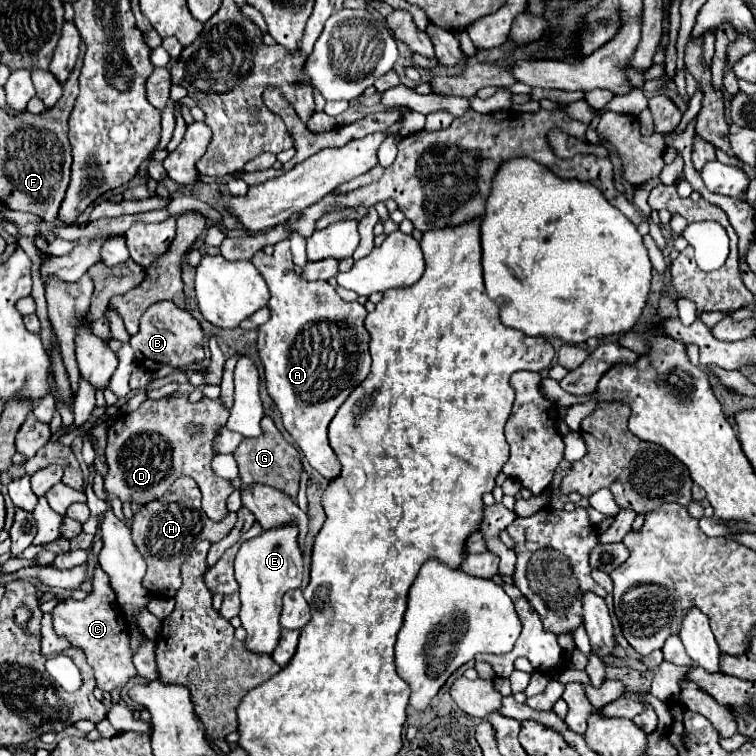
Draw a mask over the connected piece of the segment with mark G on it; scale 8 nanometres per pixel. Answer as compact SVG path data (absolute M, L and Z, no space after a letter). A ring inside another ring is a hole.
M265 416L261 420L261 428L263 434L259 438L247 438L239 444L239 448L235 450L235 458L239 464L239 476L241 476L241 488L247 488L255 482L267 484L267 486L275 486L277 490L285 492L287 496L295 498L297 490L299 490L299 474L301 474L301 458L295 446L291 446L283 434L277 430L275 422Z

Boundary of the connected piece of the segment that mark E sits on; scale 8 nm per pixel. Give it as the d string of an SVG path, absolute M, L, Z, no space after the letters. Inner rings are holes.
M285 524L279 528L263 530L259 536L245 540L235 558L235 580L239 582L241 598L241 626L247 630L245 646L251 652L271 654L279 642L281 626L281 598L285 592L301 586L303 556L297 542L297 526Z

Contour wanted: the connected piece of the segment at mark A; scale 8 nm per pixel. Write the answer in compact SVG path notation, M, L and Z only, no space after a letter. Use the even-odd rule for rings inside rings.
M287 240L275 244L273 256L267 256L263 250L259 250L257 254L253 254L251 262L263 274L271 292L271 300L269 300L271 318L257 328L257 344L255 344L265 370L267 392L273 398L275 406L279 408L283 416L283 424L293 436L295 446L305 454L305 458L317 472L321 472L327 480L331 480L339 476L341 464L329 446L327 426L335 416L335 412L339 410L339 406L367 378L371 370L371 354L369 354L371 336L363 324L367 310L359 302L345 302L329 282L301 280L299 274L295 274L293 270L291 248Z

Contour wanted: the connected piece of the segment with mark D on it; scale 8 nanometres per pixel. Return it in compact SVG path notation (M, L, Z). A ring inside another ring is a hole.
M187 396L145 400L139 410L119 416L109 426L105 448L109 474L105 476L105 490L115 494L121 502L147 504L155 498L161 498L177 478L191 476L203 494L201 504L205 514L211 520L221 520L227 514L225 502L235 486L231 480L219 478L213 472L211 462L217 456L213 446L215 436L225 426L227 418L229 408L221 398L203 398L195 404L191 404ZM189 422L201 426L201 432L191 434L187 430Z

